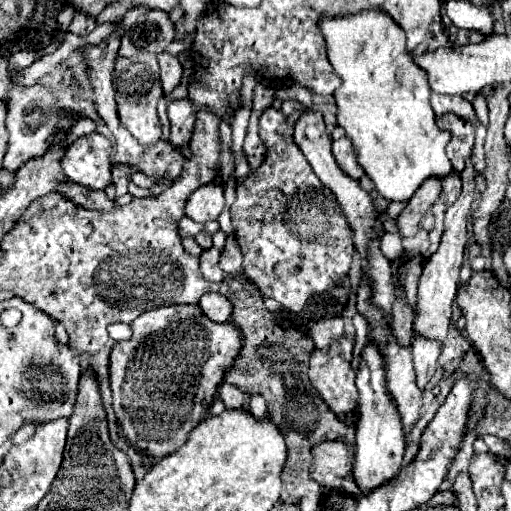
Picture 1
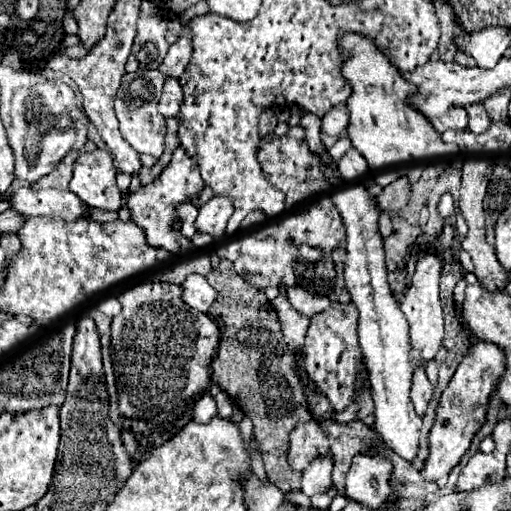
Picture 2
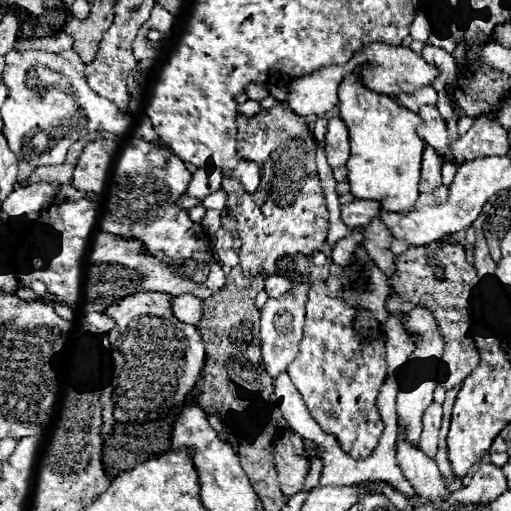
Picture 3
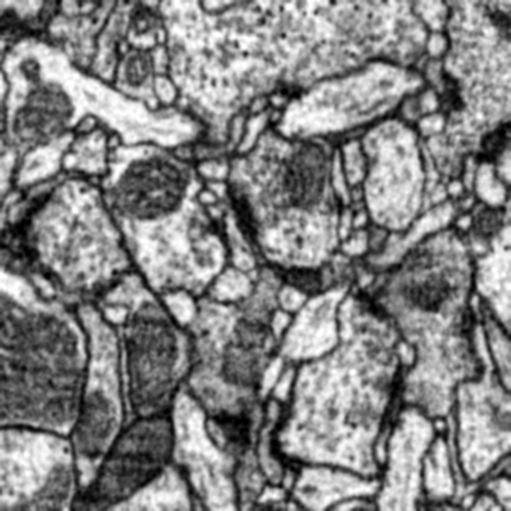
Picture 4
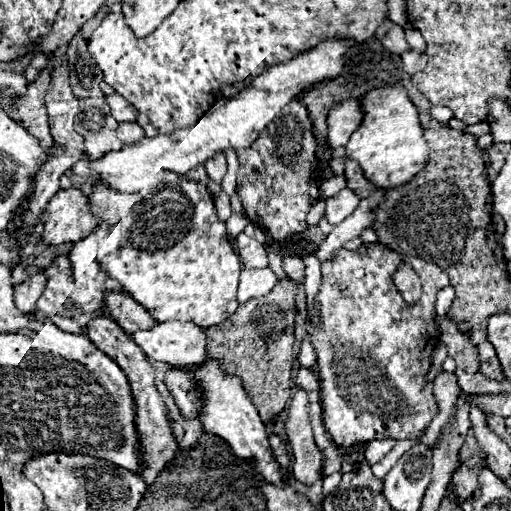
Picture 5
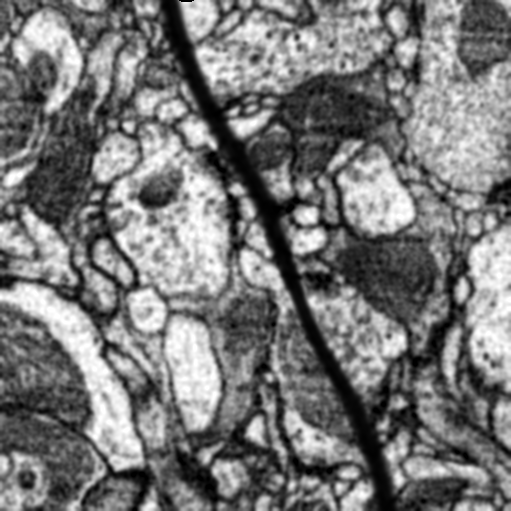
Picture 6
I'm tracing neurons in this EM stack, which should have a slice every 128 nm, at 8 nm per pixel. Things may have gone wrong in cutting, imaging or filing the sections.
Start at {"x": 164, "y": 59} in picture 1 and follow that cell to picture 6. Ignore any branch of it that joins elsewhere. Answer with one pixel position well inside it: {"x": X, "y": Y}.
{"x": 169, "y": 113}

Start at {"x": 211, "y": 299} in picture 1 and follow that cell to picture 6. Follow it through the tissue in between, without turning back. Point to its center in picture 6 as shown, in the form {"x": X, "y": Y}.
{"x": 148, "y": 311}

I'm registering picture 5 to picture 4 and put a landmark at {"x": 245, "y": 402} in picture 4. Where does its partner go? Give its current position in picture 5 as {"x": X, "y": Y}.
{"x": 295, "y": 388}

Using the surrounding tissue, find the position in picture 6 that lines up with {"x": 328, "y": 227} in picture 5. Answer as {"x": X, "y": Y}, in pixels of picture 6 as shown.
{"x": 301, "y": 254}

